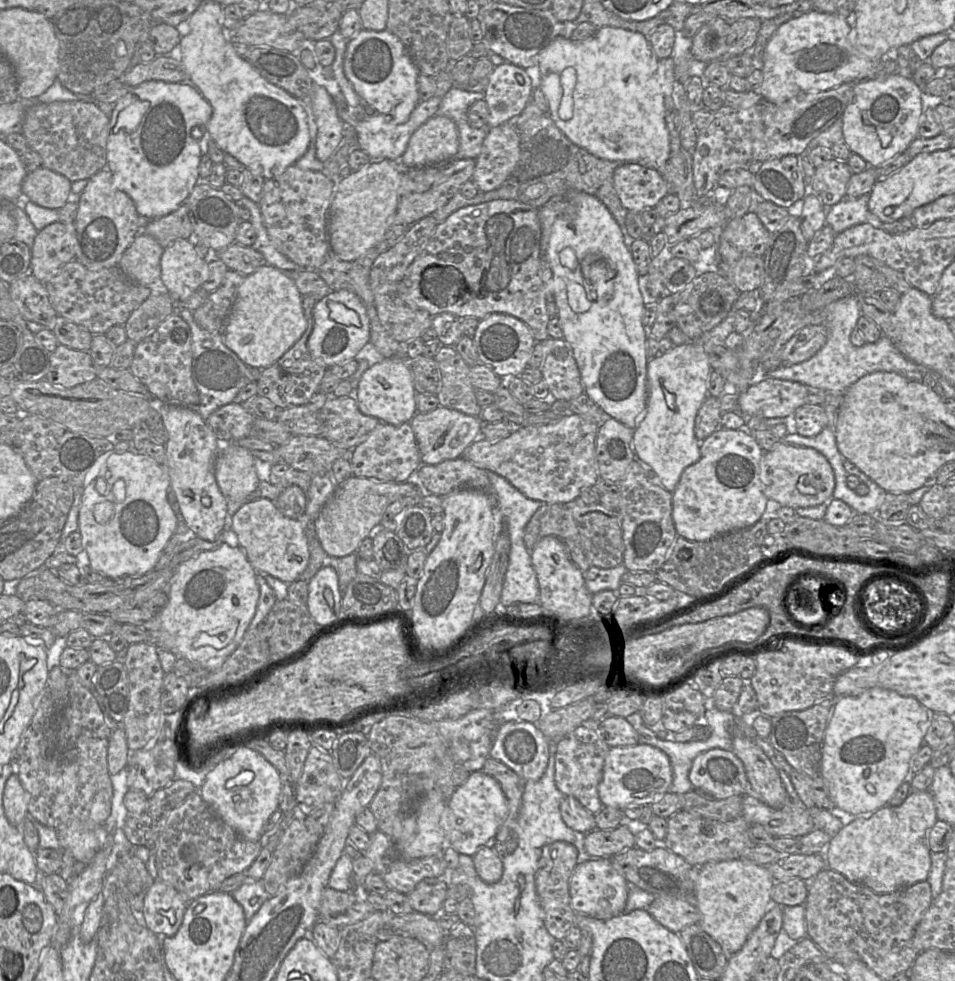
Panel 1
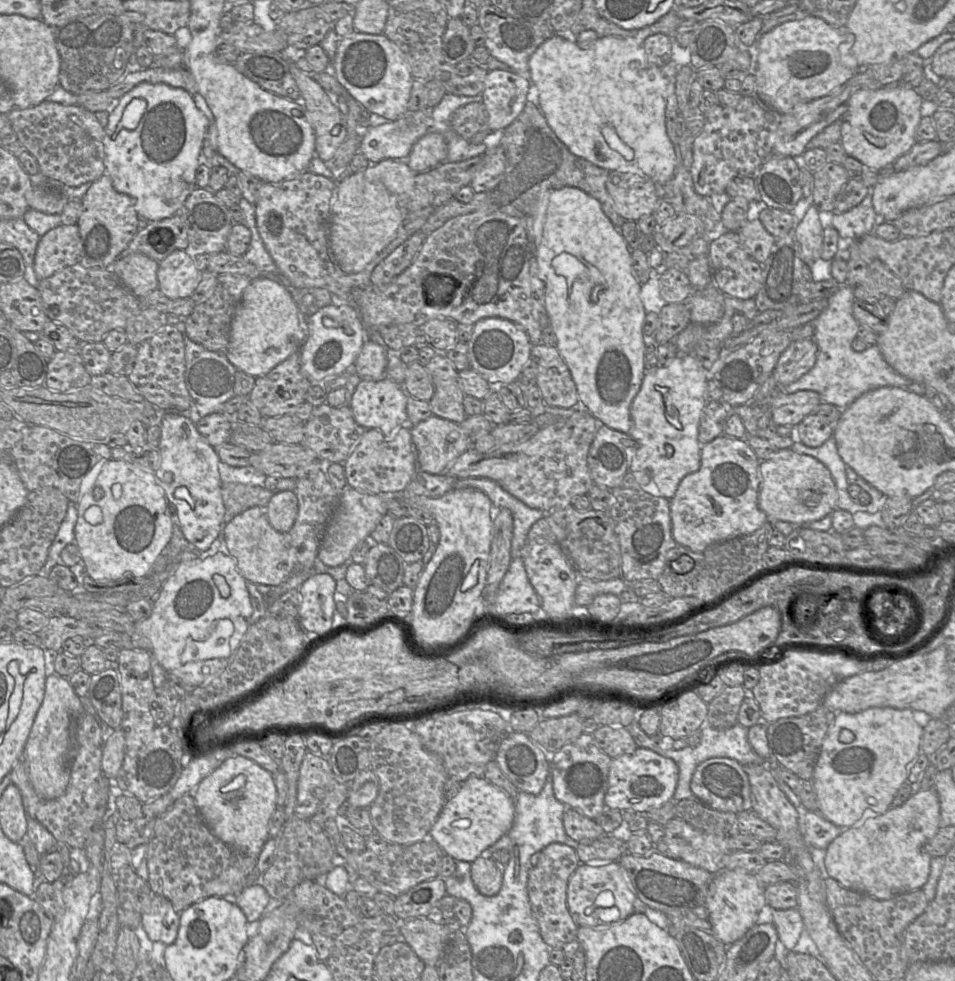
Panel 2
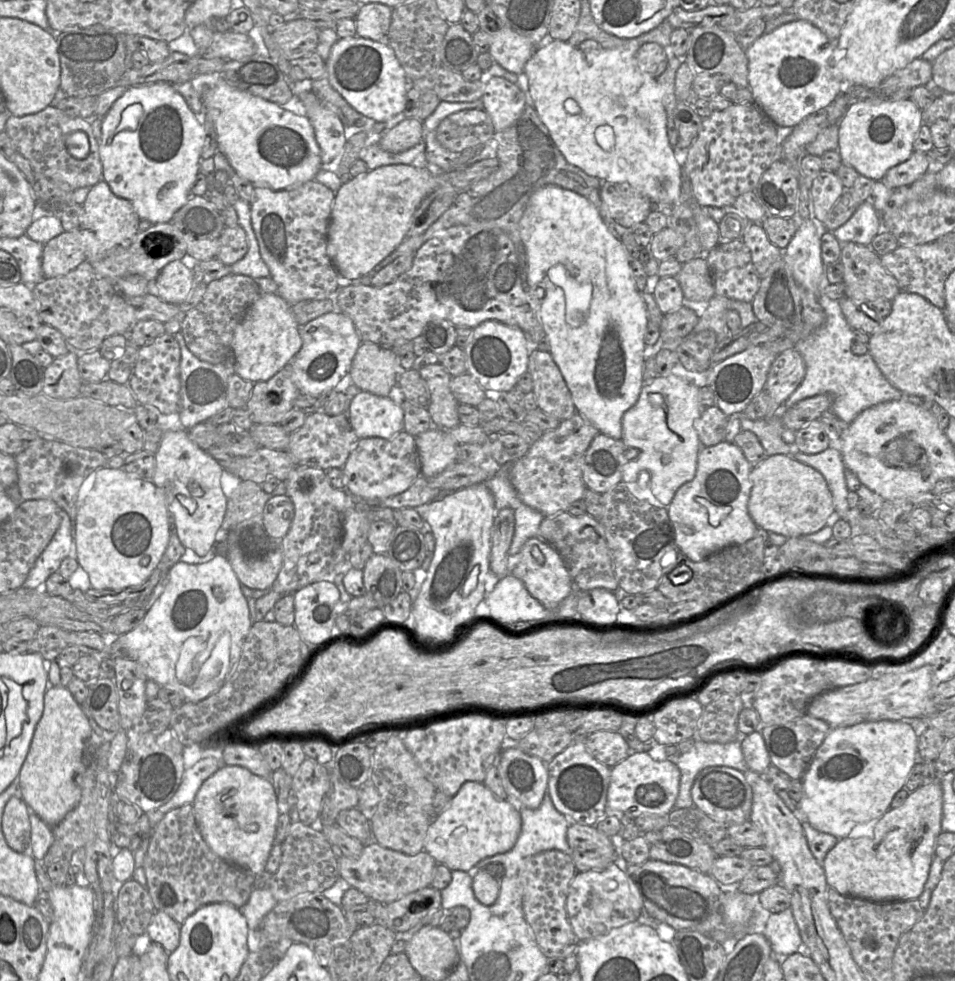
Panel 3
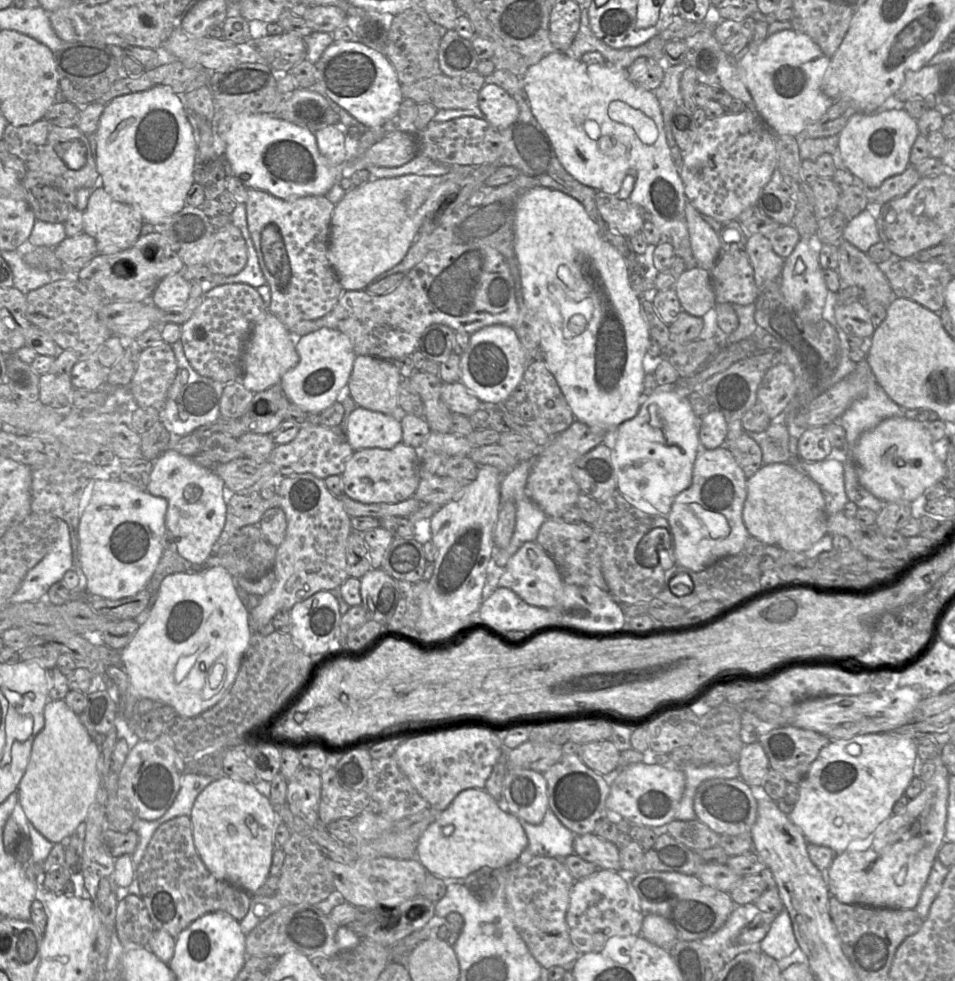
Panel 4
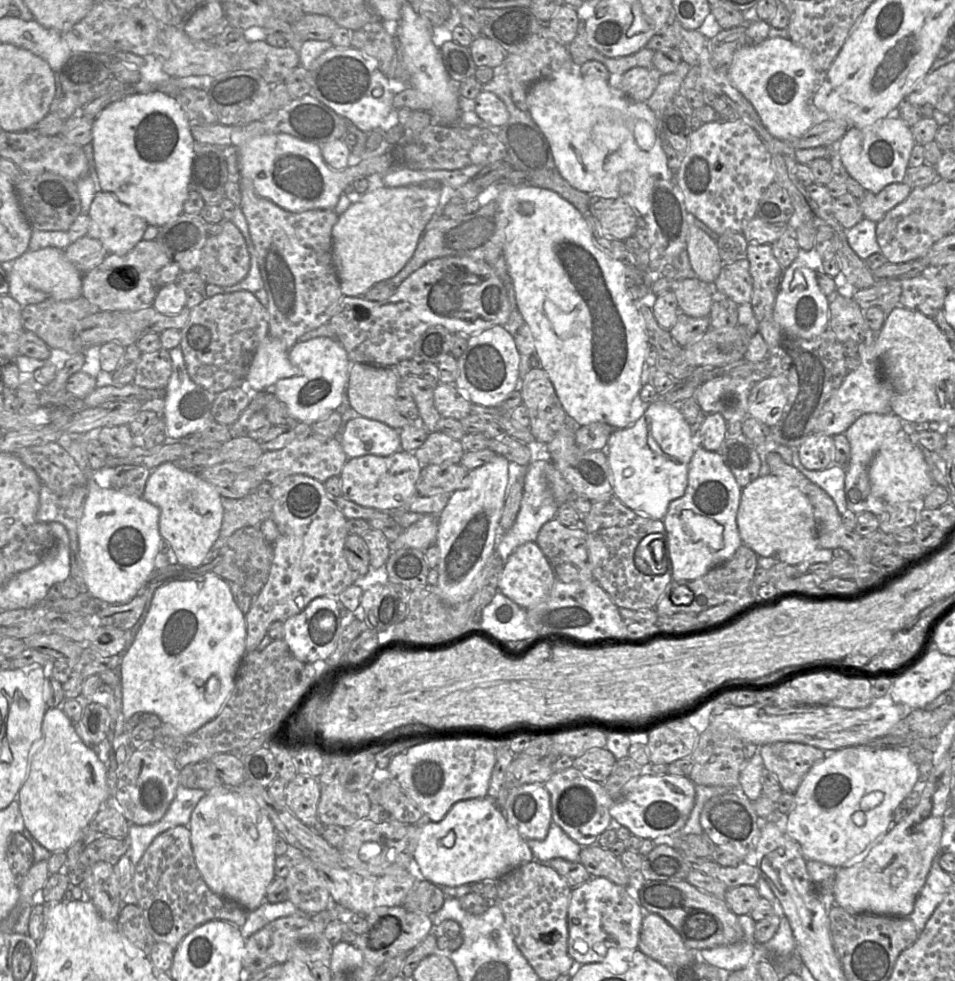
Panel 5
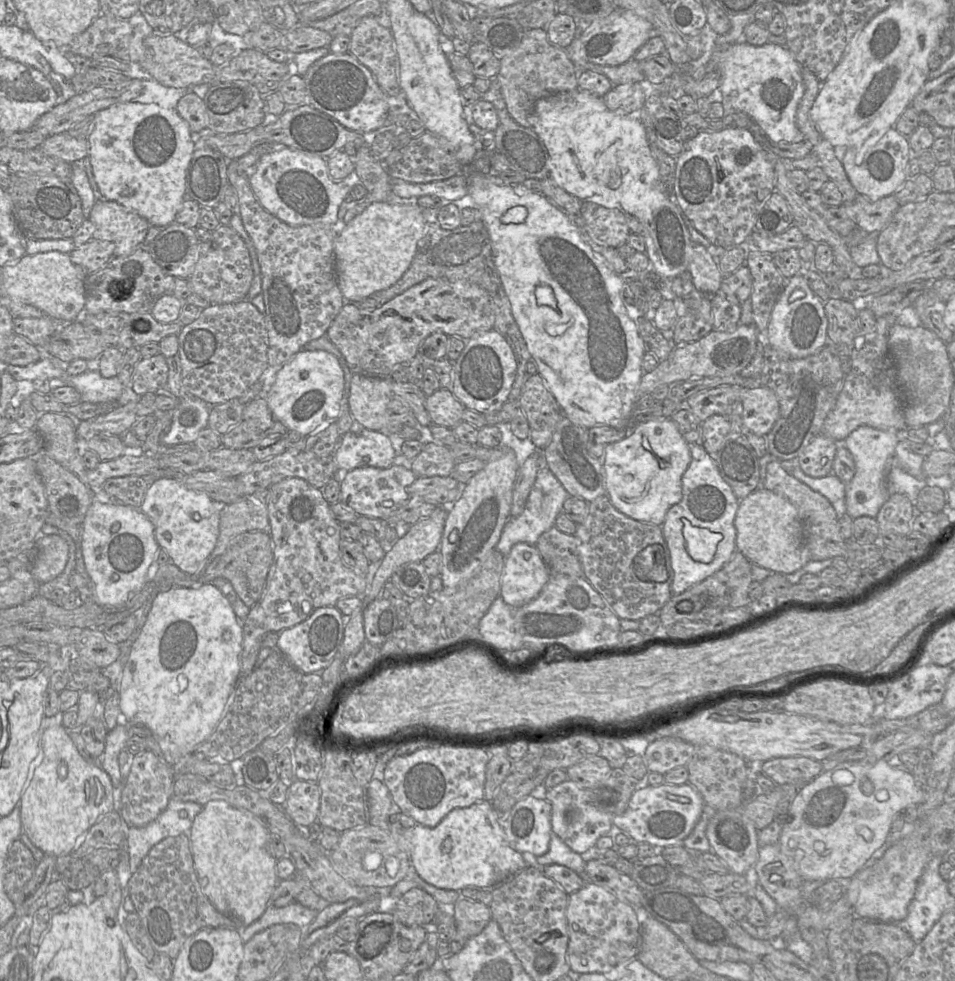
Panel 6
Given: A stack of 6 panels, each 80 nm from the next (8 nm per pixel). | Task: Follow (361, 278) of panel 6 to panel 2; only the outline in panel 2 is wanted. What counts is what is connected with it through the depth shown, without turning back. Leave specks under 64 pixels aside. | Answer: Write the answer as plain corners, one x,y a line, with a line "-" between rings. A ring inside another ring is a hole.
385,159
359,172
351,173
335,186
328,237
330,252
335,263
348,274
363,271
366,266
395,239
399,226
406,218
408,203
414,190
416,172
408,164
392,159

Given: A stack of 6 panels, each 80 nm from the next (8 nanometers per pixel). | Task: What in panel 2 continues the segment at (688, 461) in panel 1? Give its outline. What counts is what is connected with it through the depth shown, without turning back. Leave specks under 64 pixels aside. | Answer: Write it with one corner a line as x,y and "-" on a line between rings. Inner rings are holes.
681,354
673,358
667,366
656,367
645,374
641,388
630,408
632,427
629,435
637,443
632,457
629,472
636,474
649,471
659,489
660,496
671,500
683,478
695,473
701,464
701,447
699,442
699,422
708,405
707,396
708,371
689,354

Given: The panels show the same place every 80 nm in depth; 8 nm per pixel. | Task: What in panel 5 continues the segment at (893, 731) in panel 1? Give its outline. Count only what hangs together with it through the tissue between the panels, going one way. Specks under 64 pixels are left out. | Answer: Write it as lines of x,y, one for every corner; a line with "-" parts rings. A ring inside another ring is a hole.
866,745
851,746
833,752
825,753
822,760
817,762
808,771
794,793
794,804
787,816
786,834
801,847
801,852
807,861
819,861
835,868
848,867
854,863
854,858
860,855
866,847
880,835
885,835
890,830
893,811
911,793
919,780
918,766
911,760
906,746
902,750
894,750
890,746
870,747

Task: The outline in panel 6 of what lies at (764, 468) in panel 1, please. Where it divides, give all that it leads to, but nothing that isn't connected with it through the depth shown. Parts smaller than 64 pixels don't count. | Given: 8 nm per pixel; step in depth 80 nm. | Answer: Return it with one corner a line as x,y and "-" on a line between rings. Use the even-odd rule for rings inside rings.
760,487
739,501
734,518
736,550
753,565
785,575
802,568
810,555
805,543
803,522
796,507
784,497

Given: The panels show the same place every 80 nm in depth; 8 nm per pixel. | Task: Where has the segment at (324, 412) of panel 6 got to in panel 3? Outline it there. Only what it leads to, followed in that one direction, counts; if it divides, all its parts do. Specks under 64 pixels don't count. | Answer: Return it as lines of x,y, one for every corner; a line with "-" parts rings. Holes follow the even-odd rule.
328,312
303,325
300,329
302,347
291,361
292,380
301,394
319,397
331,391
349,376
353,358
363,342
353,321
344,313

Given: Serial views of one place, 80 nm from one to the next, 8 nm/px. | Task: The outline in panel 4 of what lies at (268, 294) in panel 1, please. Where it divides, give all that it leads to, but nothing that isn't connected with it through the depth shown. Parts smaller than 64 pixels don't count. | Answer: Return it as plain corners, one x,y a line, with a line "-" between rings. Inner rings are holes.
268,311
264,319
253,328
242,356
242,383
245,388
256,393
280,383
281,377
299,361
295,344
294,335

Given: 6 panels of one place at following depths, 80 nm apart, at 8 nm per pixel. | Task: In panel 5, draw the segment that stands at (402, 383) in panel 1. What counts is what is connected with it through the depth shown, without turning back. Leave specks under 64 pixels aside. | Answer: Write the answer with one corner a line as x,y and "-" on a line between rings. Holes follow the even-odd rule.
363,416
351,418
340,433
348,459
364,455
389,456
401,449
400,430

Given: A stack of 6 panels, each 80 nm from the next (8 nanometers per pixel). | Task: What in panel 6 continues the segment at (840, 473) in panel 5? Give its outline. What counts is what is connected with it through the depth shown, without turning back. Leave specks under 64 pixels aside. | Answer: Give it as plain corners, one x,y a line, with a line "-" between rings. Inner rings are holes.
794,459
793,462
794,467
791,471
791,475
806,484
813,491
822,494
833,506
837,517
842,517
846,513
846,485
833,473
821,478
810,477
803,473
798,459

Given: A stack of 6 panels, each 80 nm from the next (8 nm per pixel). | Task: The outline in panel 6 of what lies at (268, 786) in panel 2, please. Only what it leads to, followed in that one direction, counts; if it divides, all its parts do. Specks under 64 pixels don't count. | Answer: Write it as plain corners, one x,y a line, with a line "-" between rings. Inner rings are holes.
222,800
203,805
188,832
194,868
203,894
218,912
238,920
244,927
262,916
271,904
271,896
279,881
277,860
267,851
269,836
269,831
254,815
234,808

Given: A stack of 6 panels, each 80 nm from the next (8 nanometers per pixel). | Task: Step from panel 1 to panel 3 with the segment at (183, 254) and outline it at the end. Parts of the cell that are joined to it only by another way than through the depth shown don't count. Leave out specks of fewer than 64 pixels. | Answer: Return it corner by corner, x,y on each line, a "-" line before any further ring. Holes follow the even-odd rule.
187,253
182,260
174,260
168,263
159,273
156,281
151,283
151,291
149,293
154,293
160,299
168,303
178,305
183,303
196,285
195,274
191,268
191,263
195,263
195,261
192,260
192,262
188,262

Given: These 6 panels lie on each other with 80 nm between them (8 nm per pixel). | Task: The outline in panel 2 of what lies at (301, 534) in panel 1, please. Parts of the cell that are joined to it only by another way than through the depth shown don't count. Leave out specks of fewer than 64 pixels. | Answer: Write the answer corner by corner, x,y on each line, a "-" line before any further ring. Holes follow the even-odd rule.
251,507
236,515
224,527
224,541
228,553
247,581
276,587
290,576
287,535
270,525
265,507

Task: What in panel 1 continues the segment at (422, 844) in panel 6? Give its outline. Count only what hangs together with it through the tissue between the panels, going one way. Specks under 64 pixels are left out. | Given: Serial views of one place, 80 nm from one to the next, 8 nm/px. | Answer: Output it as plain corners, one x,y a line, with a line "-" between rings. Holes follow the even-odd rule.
483,770
475,771
454,791
441,815
440,825
446,833
448,846
460,854
473,857
482,847
493,847
495,836
508,813
508,803
501,785

